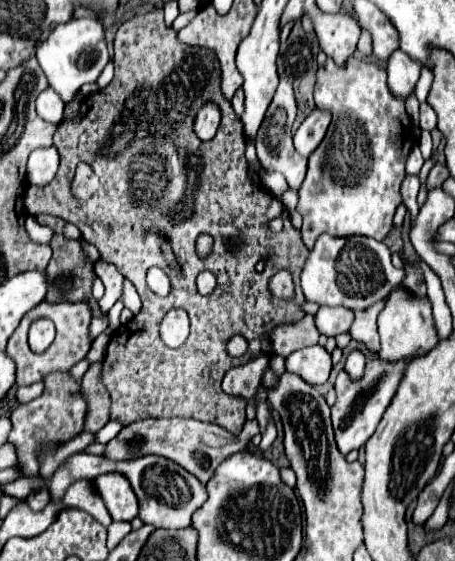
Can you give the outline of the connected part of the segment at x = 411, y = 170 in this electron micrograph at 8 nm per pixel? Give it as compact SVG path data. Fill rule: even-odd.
M416 147L416 149L410 153L408 163L406 163L406 171L408 171L408 175L418 175L418 173L420 173L420 169L422 169L422 165L424 165L422 153L420 153L420 149Z

